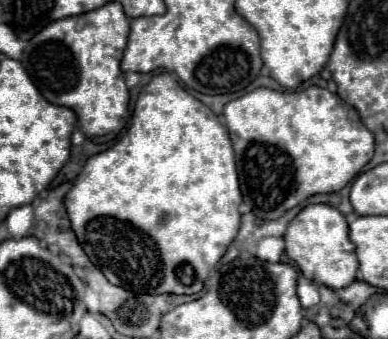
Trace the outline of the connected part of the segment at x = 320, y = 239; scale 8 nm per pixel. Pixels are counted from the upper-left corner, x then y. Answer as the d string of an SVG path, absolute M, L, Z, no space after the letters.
M310 204L306 206L290 224L284 234L286 254L292 262L298 264L302 274L322 286L340 290L350 286L356 280L358 260L354 254L354 244L348 238L348 224L344 216L328 204Z

